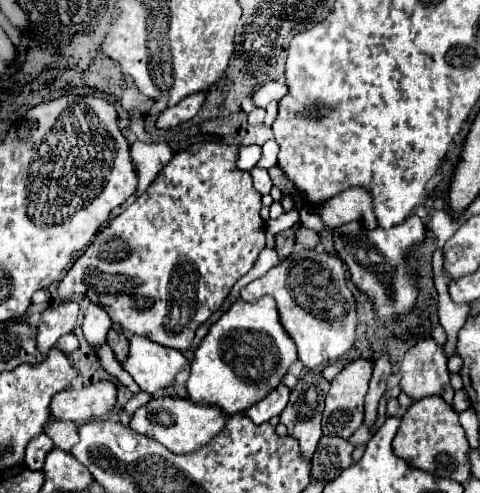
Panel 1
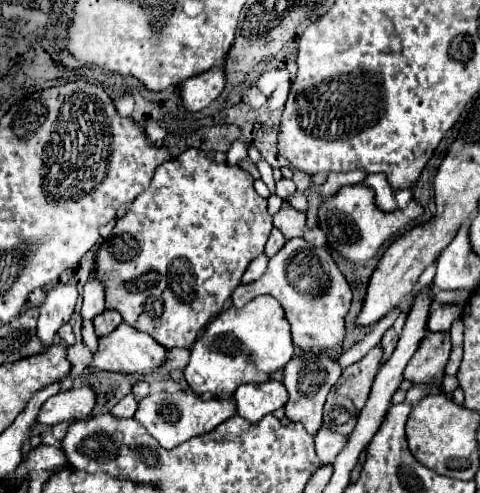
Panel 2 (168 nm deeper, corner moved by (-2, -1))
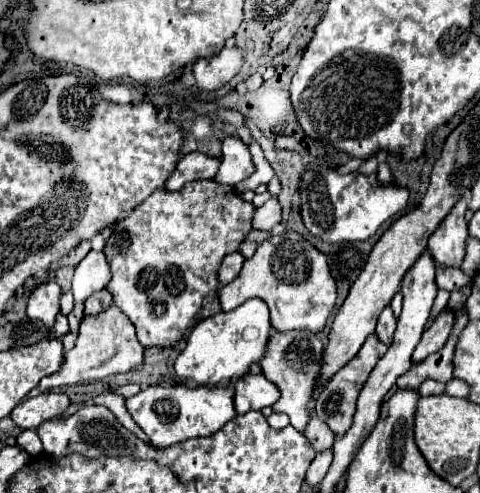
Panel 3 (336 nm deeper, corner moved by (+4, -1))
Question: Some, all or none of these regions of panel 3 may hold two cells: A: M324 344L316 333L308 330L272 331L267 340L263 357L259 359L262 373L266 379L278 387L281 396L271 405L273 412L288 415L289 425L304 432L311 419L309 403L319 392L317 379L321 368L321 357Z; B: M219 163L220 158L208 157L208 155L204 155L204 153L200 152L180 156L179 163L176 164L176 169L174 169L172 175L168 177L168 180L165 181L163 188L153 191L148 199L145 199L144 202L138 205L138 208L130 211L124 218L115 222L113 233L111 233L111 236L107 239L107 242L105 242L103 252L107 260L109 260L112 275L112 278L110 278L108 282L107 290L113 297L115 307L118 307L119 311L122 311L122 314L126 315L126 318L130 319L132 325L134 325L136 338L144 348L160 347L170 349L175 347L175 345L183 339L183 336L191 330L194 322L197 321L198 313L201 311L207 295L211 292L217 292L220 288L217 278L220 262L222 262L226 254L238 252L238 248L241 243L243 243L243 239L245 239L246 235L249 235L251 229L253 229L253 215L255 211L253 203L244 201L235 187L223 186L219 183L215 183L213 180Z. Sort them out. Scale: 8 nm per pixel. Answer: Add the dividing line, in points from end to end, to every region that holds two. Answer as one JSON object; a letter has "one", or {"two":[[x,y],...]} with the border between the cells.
{"A":"one","B":{"two":[[212,179],[194,179],[186,182],[174,191],[163,188]]}}

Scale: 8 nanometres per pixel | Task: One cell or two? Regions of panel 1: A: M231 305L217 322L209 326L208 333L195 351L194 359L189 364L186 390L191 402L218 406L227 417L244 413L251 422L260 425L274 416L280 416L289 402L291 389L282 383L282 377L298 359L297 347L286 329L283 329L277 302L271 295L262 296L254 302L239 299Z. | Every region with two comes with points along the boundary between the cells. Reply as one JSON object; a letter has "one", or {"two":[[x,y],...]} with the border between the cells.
{"A":{"two":[[281,383],[261,399],[242,412]]}}

